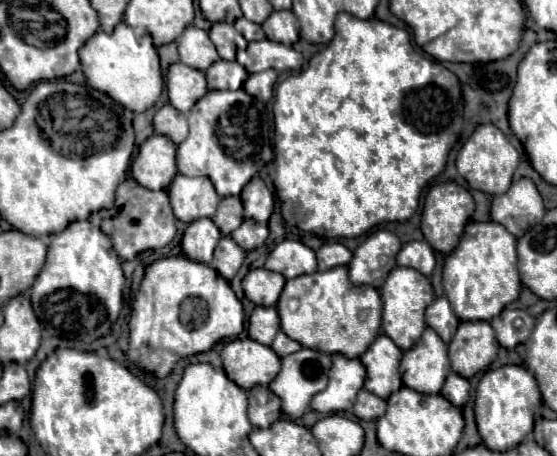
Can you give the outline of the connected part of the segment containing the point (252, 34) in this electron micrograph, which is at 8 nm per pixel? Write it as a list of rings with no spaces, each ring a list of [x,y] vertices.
[[[239,18],[235,22],[235,28],[243,34],[243,38],[249,43],[251,40],[265,40],[265,32],[263,32],[262,26],[255,24],[255,22],[249,22],[247,18]]]

